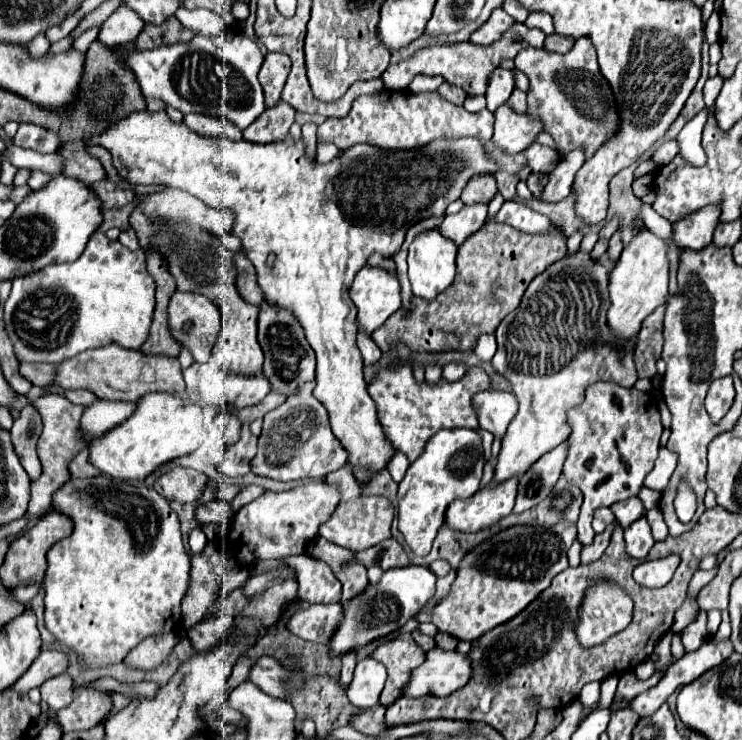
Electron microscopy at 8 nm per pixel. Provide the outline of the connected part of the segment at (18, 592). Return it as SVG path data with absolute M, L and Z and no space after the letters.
M39 584L29 586L18 586L12 589L12 593L17 602L28 605L31 603L32 599L37 595L39 589Z

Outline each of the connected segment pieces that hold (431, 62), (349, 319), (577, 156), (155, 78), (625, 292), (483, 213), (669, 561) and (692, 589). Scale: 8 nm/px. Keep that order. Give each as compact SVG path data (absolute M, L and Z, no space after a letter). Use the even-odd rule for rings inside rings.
M515 23L513 29L507 35L503 35L499 41L495 41L491 45L473 45L471 41L466 41L453 45L425 47L425 49L419 49L407 61L403 61L399 65L389 65L387 71L381 75L381 79L383 79L387 89L399 91L399 89L405 89L413 81L413 77L419 75L419 73L423 73L423 75L443 75L449 83L463 87L467 95L481 95L481 93L485 93L489 73L499 65L501 59L513 59L525 47L535 47L535 49L543 47L545 35L541 31L537 31L537 37L531 35L531 33L533 31L527 29L525 24ZM515 37L519 37L519 41L513 41Z
M139 111L135 115L129 115L127 119L119 121L115 127L111 127L111 131L105 131L103 135L99 137L93 137L93 139L85 139L87 143L97 143L97 145L103 145L111 151L113 155L113 165L117 167L119 175L125 177L127 181L139 185L153 185L153 183L165 183L167 187L177 187L177 189L183 189L191 195L195 195L197 199L201 199L205 205L209 207L215 207L215 209L227 209L227 211L233 211L235 213L235 225L233 225L233 235L237 235L241 239L241 249L243 253L247 255L247 259L255 265L257 269L257 283L261 285L261 291L263 291L263 297L265 301L269 301L271 305L277 305L277 307L283 307L283 309L289 309L291 313L295 313L297 321L301 323L301 327L305 329L305 337L309 341L309 345L313 347L315 355L317 355L317 379L315 379L315 389L313 389L313 395L325 405L325 409L329 411L329 419L331 419L331 429L335 433L335 437L343 443L343 447L349 451L349 461L353 465L353 475L357 481L365 483L369 481L371 473L383 469L387 465L387 461L393 457L393 445L387 441L381 425L379 425L379 419L377 419L377 409L375 409L375 403L373 399L369 397L367 393L367 383L363 379L363 361L361 361L361 353L357 349L357 343L355 343L355 337L357 337L357 309L354 303L349 297L349 285L353 281L353 277L357 275L357 271L361 267L367 265L367 257L373 255L373 253L381 253L383 257L393 257L399 249L401 249L401 243L405 239L405 233L407 229L415 223L415 221L421 221L425 217L431 217L431 215L443 215L445 213L445 207L459 199L465 183L475 175L475 173L495 173L495 163L485 155L485 149L483 149L483 143L477 141L475 137L465 137L465 139L439 139L439 141L433 141L425 147L419 147L419 149L411 149L411 151L405 151L409 153L409 157L405 155L399 155L397 151L383 151L379 147L373 147L373 145L353 145L351 149L343 151L337 159L333 159L331 163L327 165L319 165L315 161L309 161L305 157L305 145L303 141L293 141L291 137L287 137L285 141L277 141L277 143L267 143L267 145L259 145L259 143L249 143L249 141L229 141L229 139L221 139L221 137L203 137L203 135L197 135L193 133L191 129L187 129L185 123L171 123L171 119L167 117L165 111L157 111L157 113L151 113L151 111ZM269 253L277 255L277 261L275 261L275 269L269 269L265 265L265 259Z
M581 149L569 153L567 159L561 159L559 165L549 173L549 183L543 189L539 201L557 203L557 201L565 199L571 193L573 177L579 171L579 167L583 165L583 161L585 161L585 157L583 157L583 151Z
M229 31L223 37L195 35L189 43L163 45L151 51L137 51L127 59L127 65L137 75L145 97L161 99L163 103L179 109L181 113L203 113L203 115L225 117L233 121L241 131L247 129L265 111L265 97L257 79L261 63L263 63L261 49L253 39L243 35L243 31ZM189 81L221 81L221 83L195 83L197 89L193 89L193 83Z
M641 231L633 237L633 241L623 249L615 269L609 275L609 299L611 307L607 313L609 331L615 337L631 339L639 333L641 323L647 315L651 315L657 307L667 301L667 285L669 285L669 261L667 261L667 245L653 235L651 231Z
M487 203L485 205L465 205L455 215L445 215L441 223L441 233L461 245L469 235L473 235L487 219Z
M669 555L653 561L645 560L633 571L633 579L643 587L663 587L671 581L680 563L678 555Z
M721 551L721 553L719 553L719 555L717 555L717 566L715 566L713 569L708 570L708 571L706 571L705 573L702 573L702 570L698 570L698 571L696 571L696 572L694 573L694 575L692 576L692 578L691 578L691 580L690 580L688 589L687 589L687 597L689 597L689 598L695 598L695 597L697 596L697 594L699 593L699 591L702 589L702 587L705 586L707 583L709 583L709 582L715 577L715 575L716 575L716 573L717 573L717 567L718 567L719 563L721 563L721 561L723 561L723 557L725 557L725 551Z

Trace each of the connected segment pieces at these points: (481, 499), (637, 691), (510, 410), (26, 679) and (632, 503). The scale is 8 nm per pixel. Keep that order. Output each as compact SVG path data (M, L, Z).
M517 479L503 481L501 485L491 485L477 491L469 499L457 499L449 505L445 513L445 525L449 529L475 533L495 525L501 517L507 517L515 505Z
M633 671L629 673L623 673L619 677L619 687L617 687L617 693L615 693L615 703L623 703L623 701L631 701L633 697L641 695L643 691L647 691L649 687L653 687L659 679L661 679L663 671L655 671L649 679L641 681L637 679L637 675Z
M487 389L473 395L473 409L477 409L481 429L491 431L495 437L503 437L517 413L517 399L509 391Z
M41 651L41 655L33 661L33 665L23 673L15 685L9 689L15 689L15 693L29 693L31 689L39 687L43 681L65 673L67 669L67 655L61 651Z
M629 497L627 501L617 501L617 505L611 505L611 511L623 527L629 527L629 523L633 523L635 519L639 519L645 513L639 497Z

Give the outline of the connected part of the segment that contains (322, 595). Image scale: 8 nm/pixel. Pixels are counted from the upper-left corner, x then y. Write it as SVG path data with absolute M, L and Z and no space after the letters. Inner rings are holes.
M297 555L285 559L295 571L299 581L299 595L309 603L339 603L341 583L325 561L309 555Z

